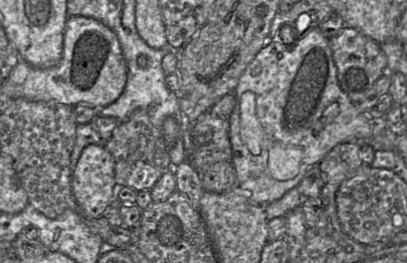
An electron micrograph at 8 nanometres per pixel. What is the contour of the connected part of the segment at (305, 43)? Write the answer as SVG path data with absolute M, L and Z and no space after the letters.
M318 27L311 29L293 47L282 43L279 32L274 37L269 34L264 47L241 75L233 94L236 104L228 118L231 163L237 185L249 193L250 201L262 206L297 187L306 172L319 164L336 145L369 139L372 133L369 122L372 116L360 111L340 88L329 38Z

